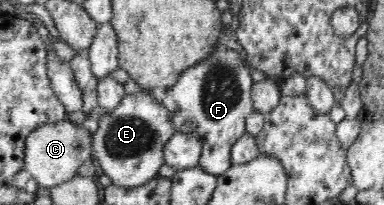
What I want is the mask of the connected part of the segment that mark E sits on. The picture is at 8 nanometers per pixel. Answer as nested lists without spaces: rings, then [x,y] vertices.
[[[147,92],[126,94],[113,111],[99,113],[97,120],[98,128],[92,134],[92,154],[99,160],[103,174],[111,178],[112,184],[122,187],[136,187],[159,176],[159,168],[164,163],[163,145],[176,131],[174,124],[170,121],[170,112],[159,101],[159,97],[152,98]]]

